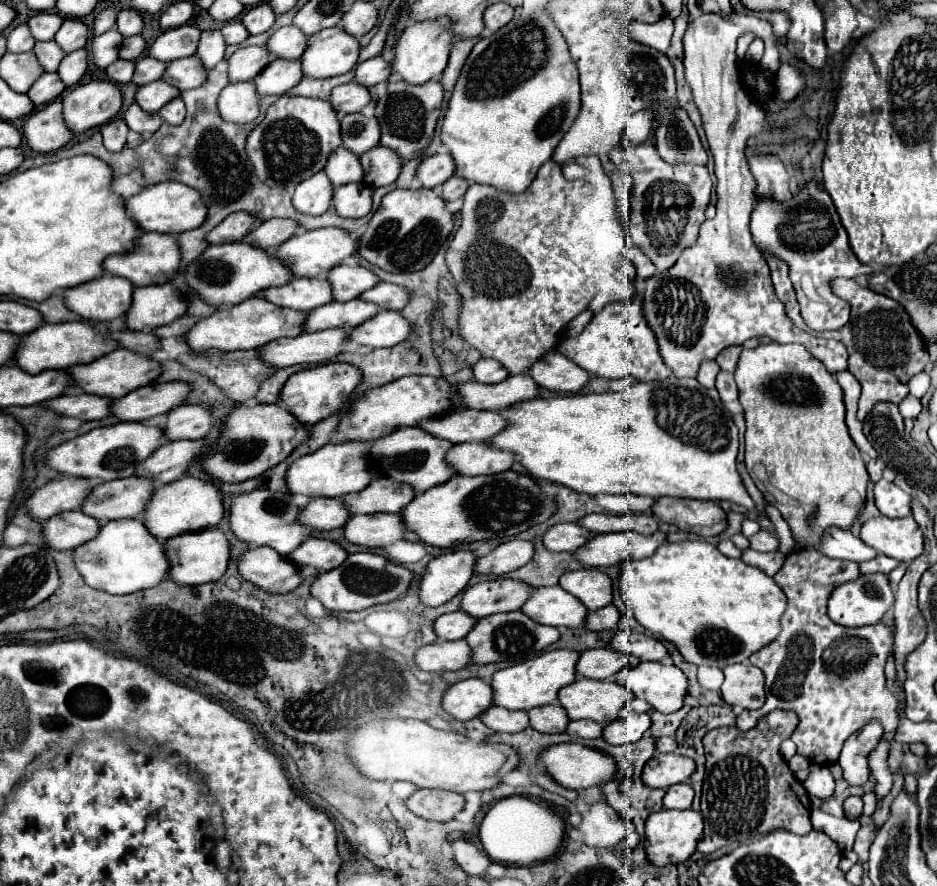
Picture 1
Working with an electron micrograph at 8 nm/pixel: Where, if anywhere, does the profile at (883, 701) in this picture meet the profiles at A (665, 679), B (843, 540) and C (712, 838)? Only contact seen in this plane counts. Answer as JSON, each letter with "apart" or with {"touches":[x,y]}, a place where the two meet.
{"A":"apart","B":{"touches":[834,557]},"C":{"touches":[768,714]}}

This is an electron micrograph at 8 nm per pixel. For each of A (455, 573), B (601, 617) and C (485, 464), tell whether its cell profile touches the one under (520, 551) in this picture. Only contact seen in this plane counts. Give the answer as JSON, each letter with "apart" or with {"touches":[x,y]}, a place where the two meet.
{"A":{"touches":[475,563]},"B":"apart","C":"apart"}

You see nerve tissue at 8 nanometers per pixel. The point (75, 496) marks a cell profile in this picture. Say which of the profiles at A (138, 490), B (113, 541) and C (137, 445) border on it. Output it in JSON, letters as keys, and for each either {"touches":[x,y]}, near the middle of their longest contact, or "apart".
{"A":{"touches":[87,496]},"B":"apart","C":{"touches":[78,476]}}

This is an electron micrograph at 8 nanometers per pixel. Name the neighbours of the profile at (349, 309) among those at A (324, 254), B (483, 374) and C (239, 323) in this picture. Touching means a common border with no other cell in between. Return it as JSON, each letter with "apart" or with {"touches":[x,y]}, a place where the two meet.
{"A":"apart","B":"apart","C":{"touches":[305,322]}}

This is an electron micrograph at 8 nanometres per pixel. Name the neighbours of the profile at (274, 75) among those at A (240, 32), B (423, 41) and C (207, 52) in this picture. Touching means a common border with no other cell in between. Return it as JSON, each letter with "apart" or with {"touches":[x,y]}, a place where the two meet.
{"A":"apart","B":"apart","C":"apart"}

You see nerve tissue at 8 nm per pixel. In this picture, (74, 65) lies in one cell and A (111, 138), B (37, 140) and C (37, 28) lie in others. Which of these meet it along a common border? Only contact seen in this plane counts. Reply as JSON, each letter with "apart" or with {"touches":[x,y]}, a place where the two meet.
{"A":"apart","B":"apart","C":"apart"}

